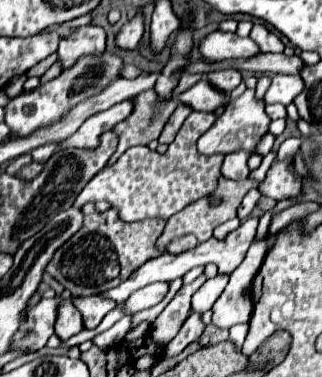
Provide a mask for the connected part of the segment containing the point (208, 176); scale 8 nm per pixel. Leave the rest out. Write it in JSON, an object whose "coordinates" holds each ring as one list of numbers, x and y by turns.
{"coordinates":[[191,112,183,122,173,144,169,144,165,154,157,154,147,146,129,148,113,166,101,170,93,176,75,200,75,206,85,206,85,202,107,200,111,206,119,208,119,216,125,222,137,222,143,218,169,218,189,206,195,200,211,196,221,178,223,154,203,156,197,152,199,136,215,124,217,116,211,112]]}

